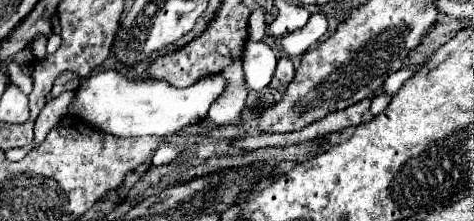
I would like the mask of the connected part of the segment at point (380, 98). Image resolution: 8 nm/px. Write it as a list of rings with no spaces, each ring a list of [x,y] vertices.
[[[379,93],[379,95],[373,99],[369,113],[371,113],[371,115],[379,115],[379,113],[381,113],[381,111],[383,111],[383,109],[389,105],[389,101],[391,101],[391,97],[389,97],[389,95]]]

